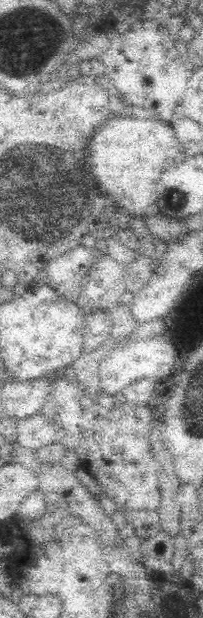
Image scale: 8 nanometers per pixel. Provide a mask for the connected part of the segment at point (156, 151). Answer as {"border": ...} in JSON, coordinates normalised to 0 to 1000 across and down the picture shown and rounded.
{"border":[[[567,189],[507,199],[443,225],[424,264],[488,309],[655,348],[704,348],[714,338],[754,332],[773,319],[764,293],[783,293],[783,283],[882,257],[901,261],[901,241],[862,215],[744,193]]]}

